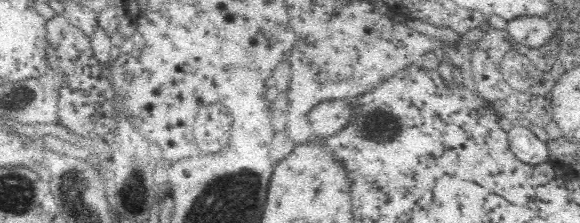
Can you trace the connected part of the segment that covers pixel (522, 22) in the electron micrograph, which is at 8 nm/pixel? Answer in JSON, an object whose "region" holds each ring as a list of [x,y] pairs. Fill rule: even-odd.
{"region":[[[525,16],[503,23],[516,42],[537,49],[550,42],[556,34],[556,22],[538,16]]]}

